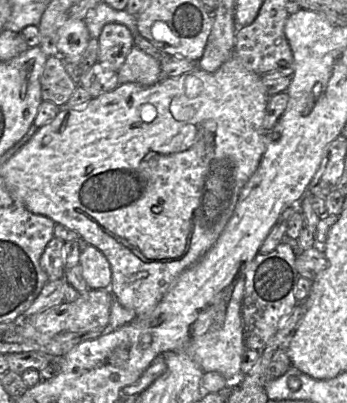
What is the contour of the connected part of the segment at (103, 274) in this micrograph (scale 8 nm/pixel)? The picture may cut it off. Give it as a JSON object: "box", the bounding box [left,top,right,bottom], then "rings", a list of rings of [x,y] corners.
{"box":[79,245,111,290],"rings":[[[87,245],[80,251],[79,265],[88,287],[92,290],[108,289],[111,285],[111,268],[108,260],[96,247]]]}

